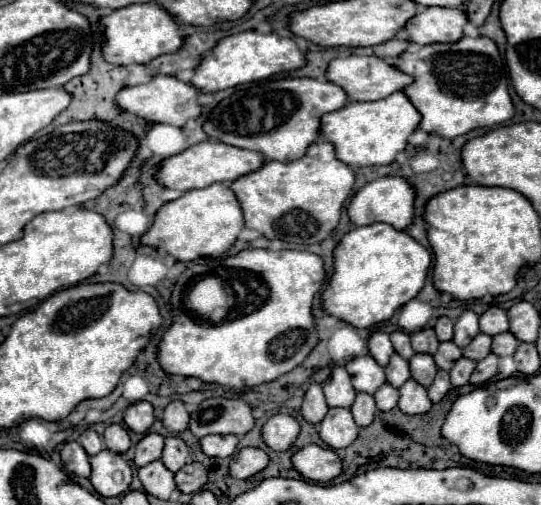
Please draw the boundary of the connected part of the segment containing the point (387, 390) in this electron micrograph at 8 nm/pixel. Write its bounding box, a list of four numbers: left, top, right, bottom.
[374,383,398,411]

